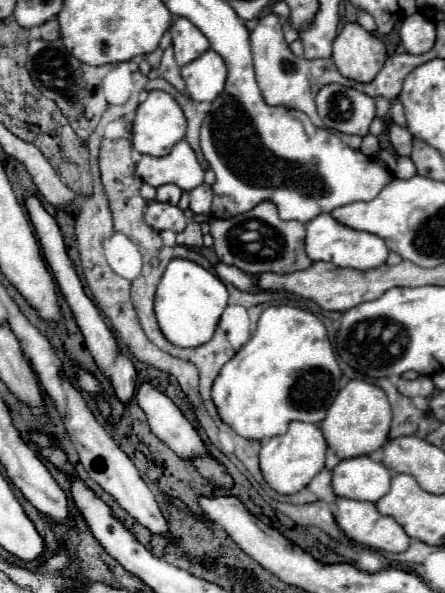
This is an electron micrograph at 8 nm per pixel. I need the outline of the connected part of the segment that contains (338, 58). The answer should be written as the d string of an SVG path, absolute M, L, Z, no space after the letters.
M347 23L333 43L333 63L339 73L357 83L371 83L387 59L383 41L361 29L357 23Z

